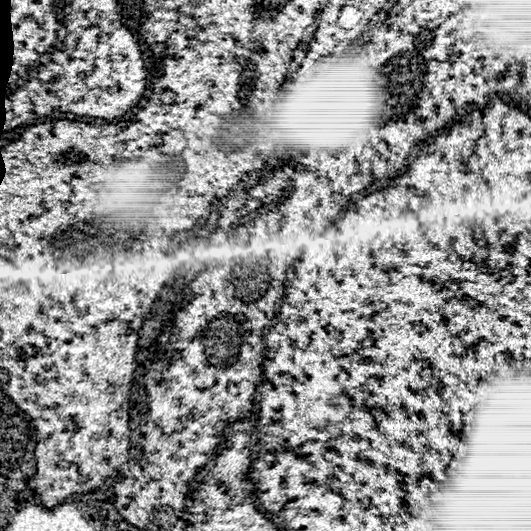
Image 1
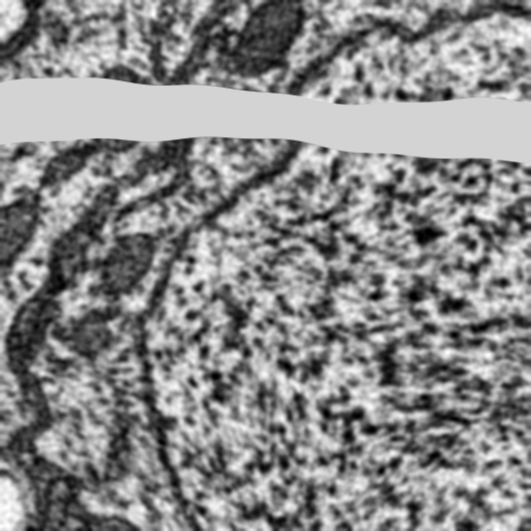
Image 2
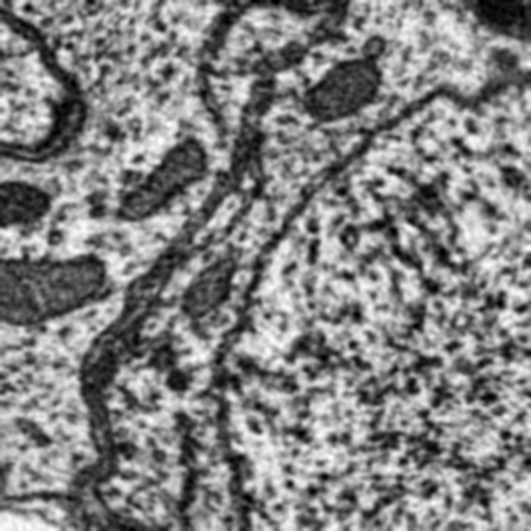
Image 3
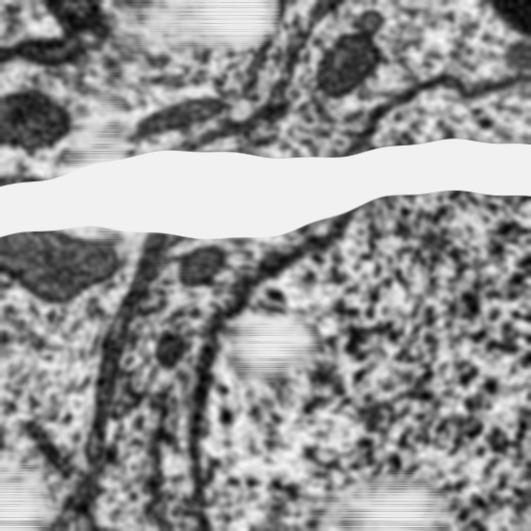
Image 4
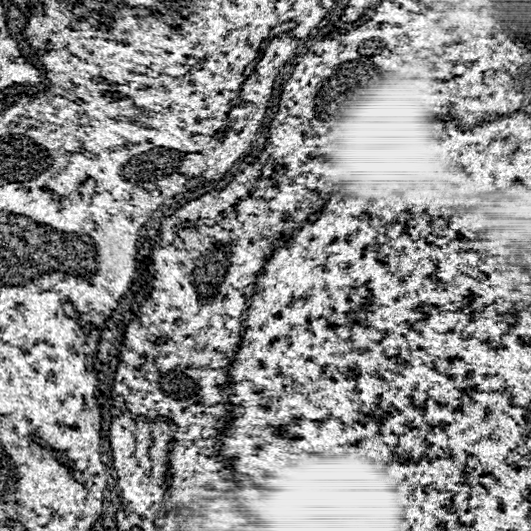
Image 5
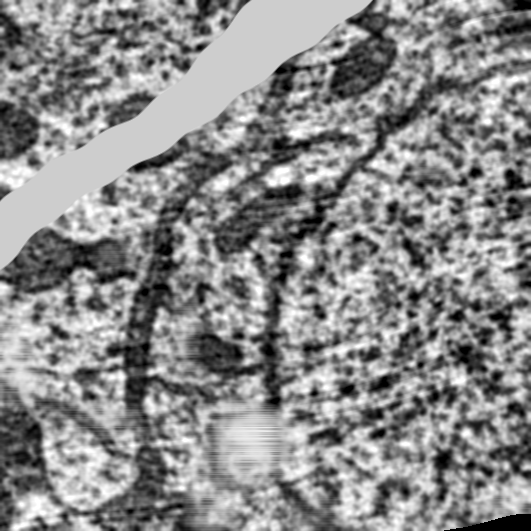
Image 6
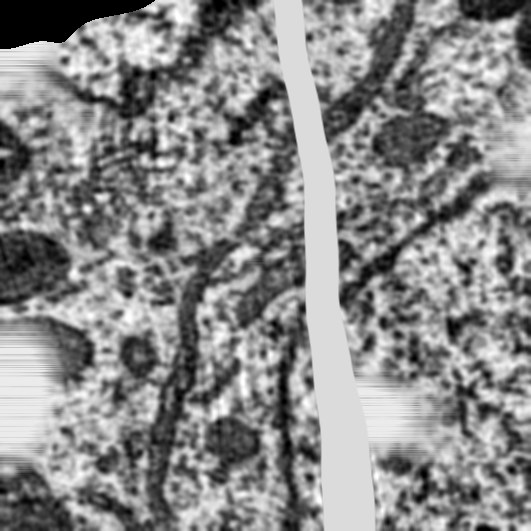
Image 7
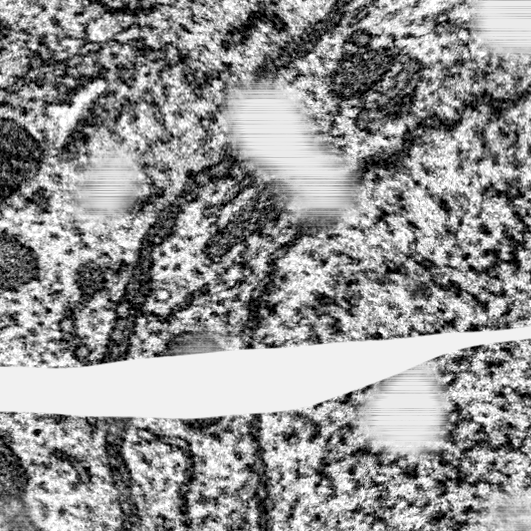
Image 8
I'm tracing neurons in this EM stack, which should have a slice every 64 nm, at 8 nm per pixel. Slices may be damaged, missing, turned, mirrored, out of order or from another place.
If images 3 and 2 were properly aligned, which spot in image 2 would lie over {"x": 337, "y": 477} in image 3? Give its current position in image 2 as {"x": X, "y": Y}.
{"x": 261, "y": 468}

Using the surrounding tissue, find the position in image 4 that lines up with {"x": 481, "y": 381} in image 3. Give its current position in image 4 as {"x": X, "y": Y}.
{"x": 477, "y": 396}

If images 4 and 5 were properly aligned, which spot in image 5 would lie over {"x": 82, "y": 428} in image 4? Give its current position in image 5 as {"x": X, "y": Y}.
{"x": 86, "y": 437}

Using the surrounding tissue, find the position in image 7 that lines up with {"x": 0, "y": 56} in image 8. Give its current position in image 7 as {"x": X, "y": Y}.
{"x": 9, "y": 178}

